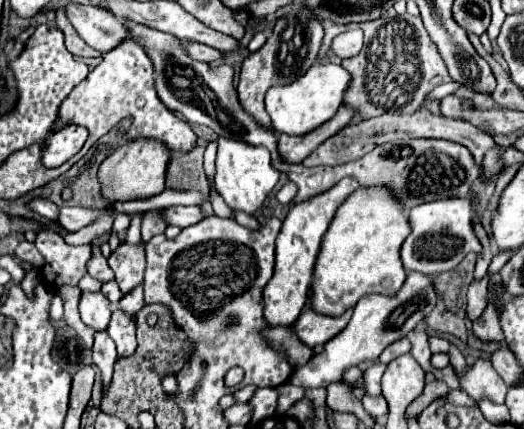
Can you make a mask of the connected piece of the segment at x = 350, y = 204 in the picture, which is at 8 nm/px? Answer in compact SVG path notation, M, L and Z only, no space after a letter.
M355 190L337 210L313 268L311 310L341 316L367 294L395 296L405 282L399 248L409 236L407 212L385 190Z

